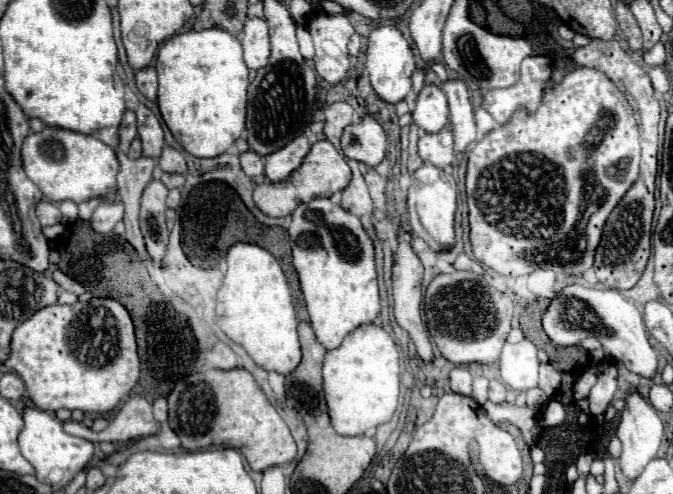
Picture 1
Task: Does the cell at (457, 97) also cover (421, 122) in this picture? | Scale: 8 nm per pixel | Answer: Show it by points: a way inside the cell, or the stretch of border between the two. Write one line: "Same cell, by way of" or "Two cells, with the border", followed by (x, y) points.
Two cells, with the border (440, 83), (442, 90), (446, 95), (447, 103), (449, 106), (449, 125)

